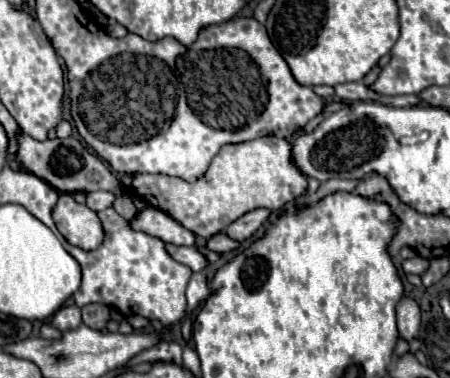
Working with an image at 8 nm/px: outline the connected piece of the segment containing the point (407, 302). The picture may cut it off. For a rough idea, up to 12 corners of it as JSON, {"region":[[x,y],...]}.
{"region":[[410,298],[396,306],[400,336],[412,340],[420,328],[420,306]]}

